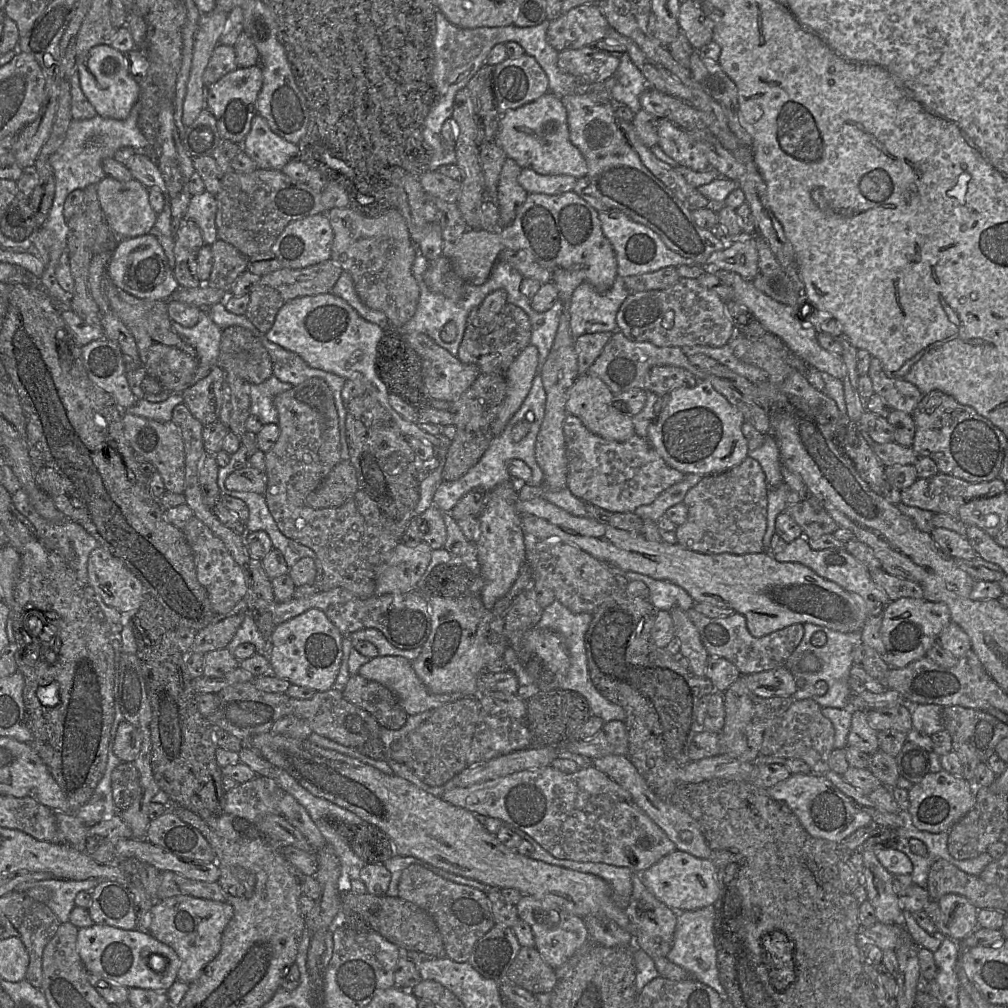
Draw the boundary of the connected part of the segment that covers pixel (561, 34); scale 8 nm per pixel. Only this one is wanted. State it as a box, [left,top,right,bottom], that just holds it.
[546,4,609,52]

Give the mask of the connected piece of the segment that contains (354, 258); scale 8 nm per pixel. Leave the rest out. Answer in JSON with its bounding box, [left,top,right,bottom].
[326,207,420,328]

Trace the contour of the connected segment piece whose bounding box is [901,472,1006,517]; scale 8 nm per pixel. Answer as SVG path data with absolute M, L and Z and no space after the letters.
M938 472L927 478L918 478L910 487L901 490L901 502L933 513L944 513L958 517L959 508L966 502L979 497L994 496L1004 491L1006 491L1005 484L999 477L986 482L968 482Z

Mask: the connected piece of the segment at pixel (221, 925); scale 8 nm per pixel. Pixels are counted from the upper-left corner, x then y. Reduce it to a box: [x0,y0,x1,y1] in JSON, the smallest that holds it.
[150,895,233,983]

